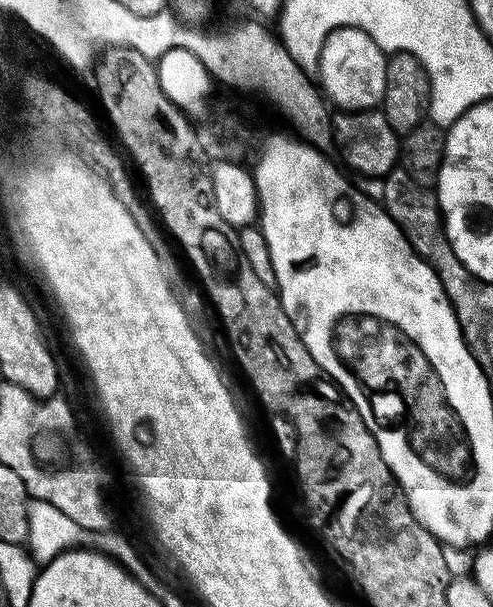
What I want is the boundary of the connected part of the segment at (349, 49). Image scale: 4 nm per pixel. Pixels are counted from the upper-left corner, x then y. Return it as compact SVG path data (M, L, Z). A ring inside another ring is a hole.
M342 26L330 31L330 35L324 40L316 78L323 95L335 107L338 105L339 111L373 110L381 103L385 94L387 59L387 55L372 40L372 36L351 26Z

